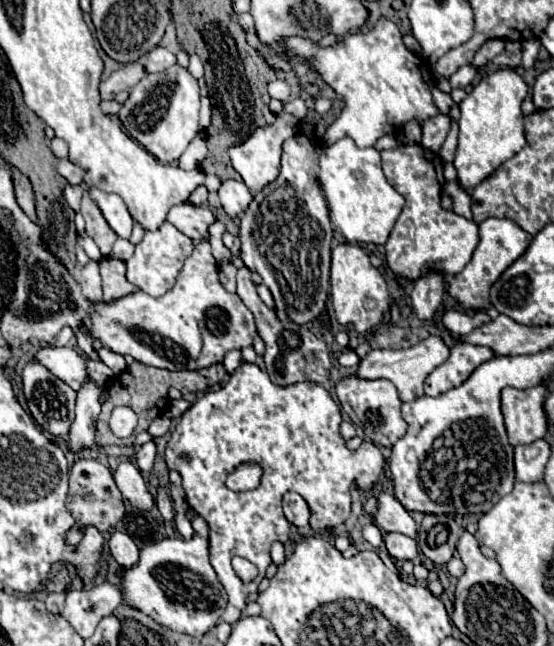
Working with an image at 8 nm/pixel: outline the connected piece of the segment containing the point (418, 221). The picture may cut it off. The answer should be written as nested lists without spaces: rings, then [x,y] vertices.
[[[403,144],[393,150],[383,150],[381,160],[387,182],[405,198],[405,208],[384,245],[387,266],[407,280],[417,280],[427,268],[443,274],[461,272],[477,248],[479,226],[473,220],[465,220],[439,206],[443,182],[441,156],[423,148],[421,144]]]

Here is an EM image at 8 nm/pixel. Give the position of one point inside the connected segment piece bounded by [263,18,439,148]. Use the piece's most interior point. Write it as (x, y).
(382, 86)

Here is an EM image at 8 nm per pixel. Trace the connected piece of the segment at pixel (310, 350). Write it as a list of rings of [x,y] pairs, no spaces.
[[[245,266],[237,272],[237,296],[245,302],[245,306],[255,316],[257,332],[263,338],[265,348],[267,348],[265,354],[263,354],[265,368],[267,368],[267,374],[269,374],[273,384],[277,384],[277,386],[291,386],[295,382],[305,382],[305,380],[309,380],[309,382],[325,382],[329,378],[331,360],[329,360],[329,352],[327,352],[325,342],[319,340],[311,330],[307,330],[303,326],[297,326],[293,322],[281,322],[277,318],[275,310],[267,308],[259,300],[257,292],[255,292],[255,284],[251,282],[249,270]]]

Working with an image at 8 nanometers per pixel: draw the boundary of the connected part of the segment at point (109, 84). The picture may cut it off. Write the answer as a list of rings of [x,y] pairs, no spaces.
[[[139,62],[125,64],[121,70],[113,72],[101,82],[101,100],[113,100],[121,90],[131,90],[145,76],[145,68]]]

